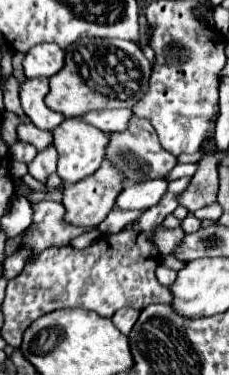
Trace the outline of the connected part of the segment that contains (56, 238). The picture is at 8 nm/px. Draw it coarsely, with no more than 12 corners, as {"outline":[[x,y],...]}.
{"outline":[[61,202],[32,205],[20,247],[34,261],[46,247],[64,247],[98,228],[68,225]]}

